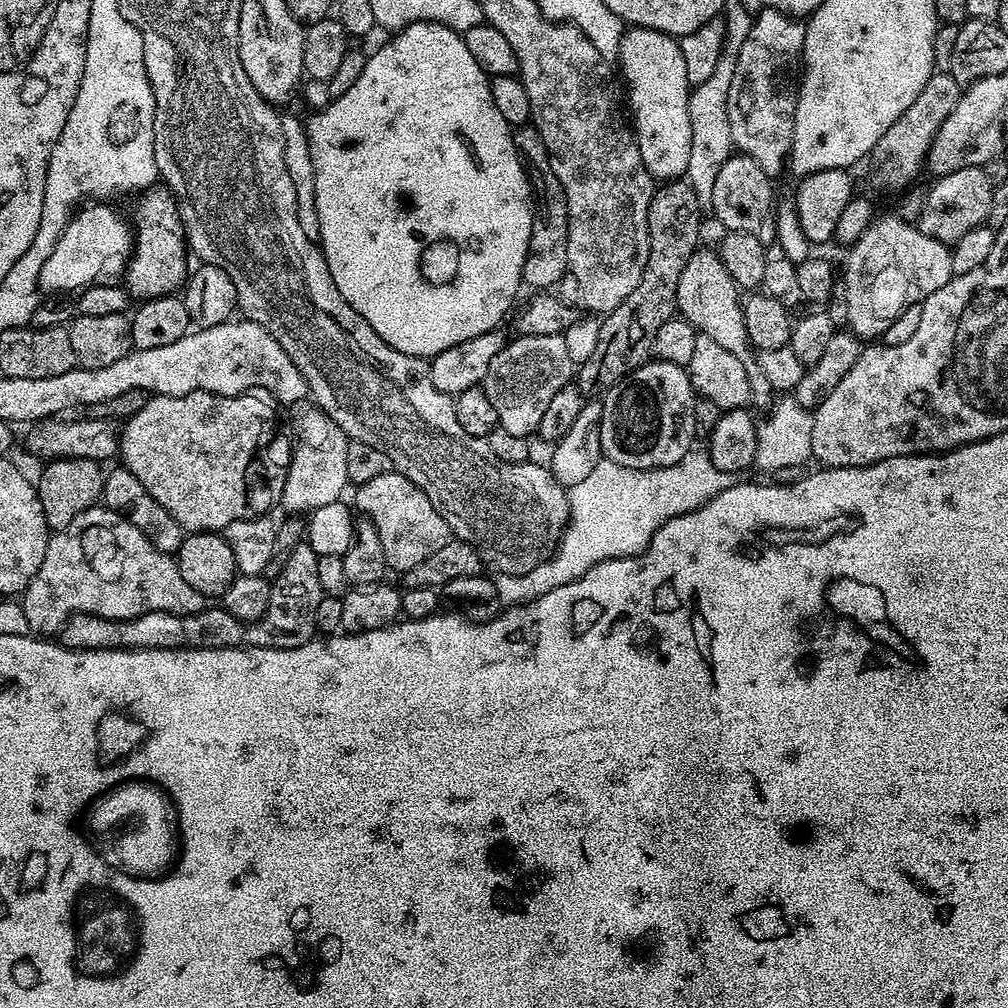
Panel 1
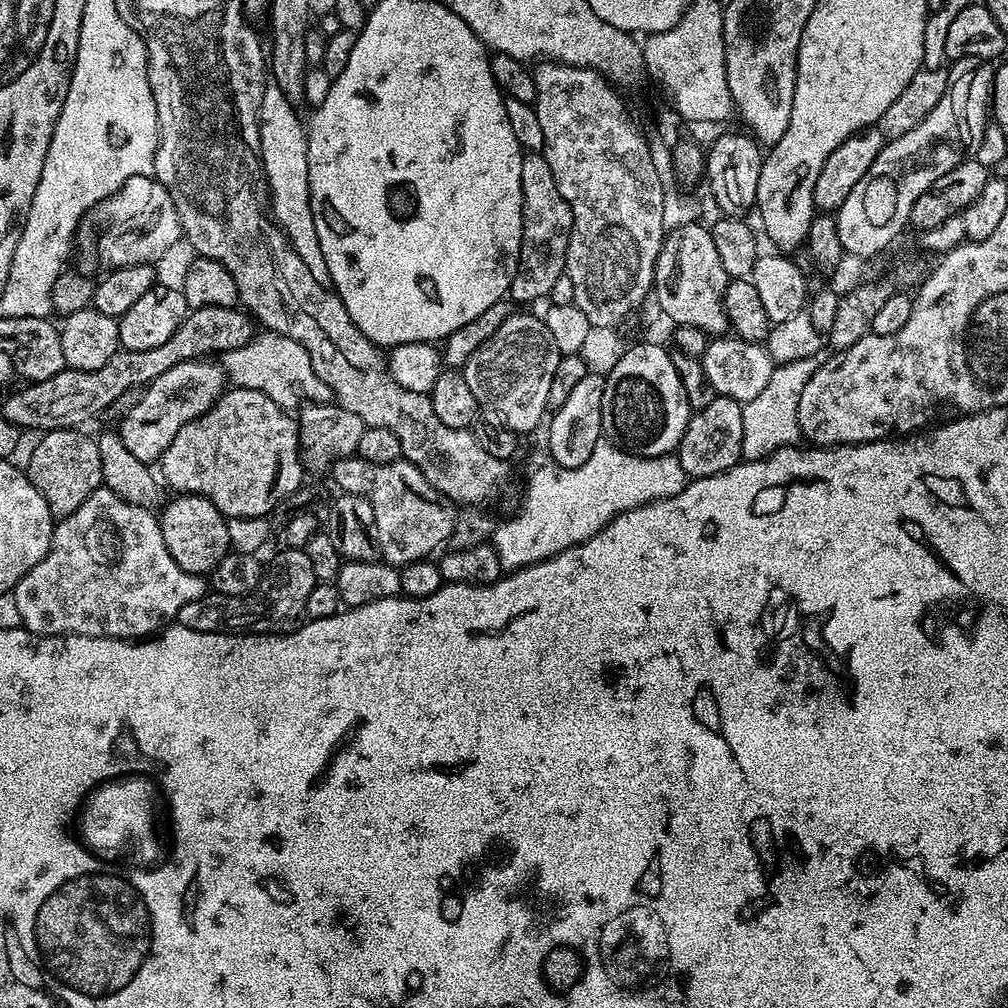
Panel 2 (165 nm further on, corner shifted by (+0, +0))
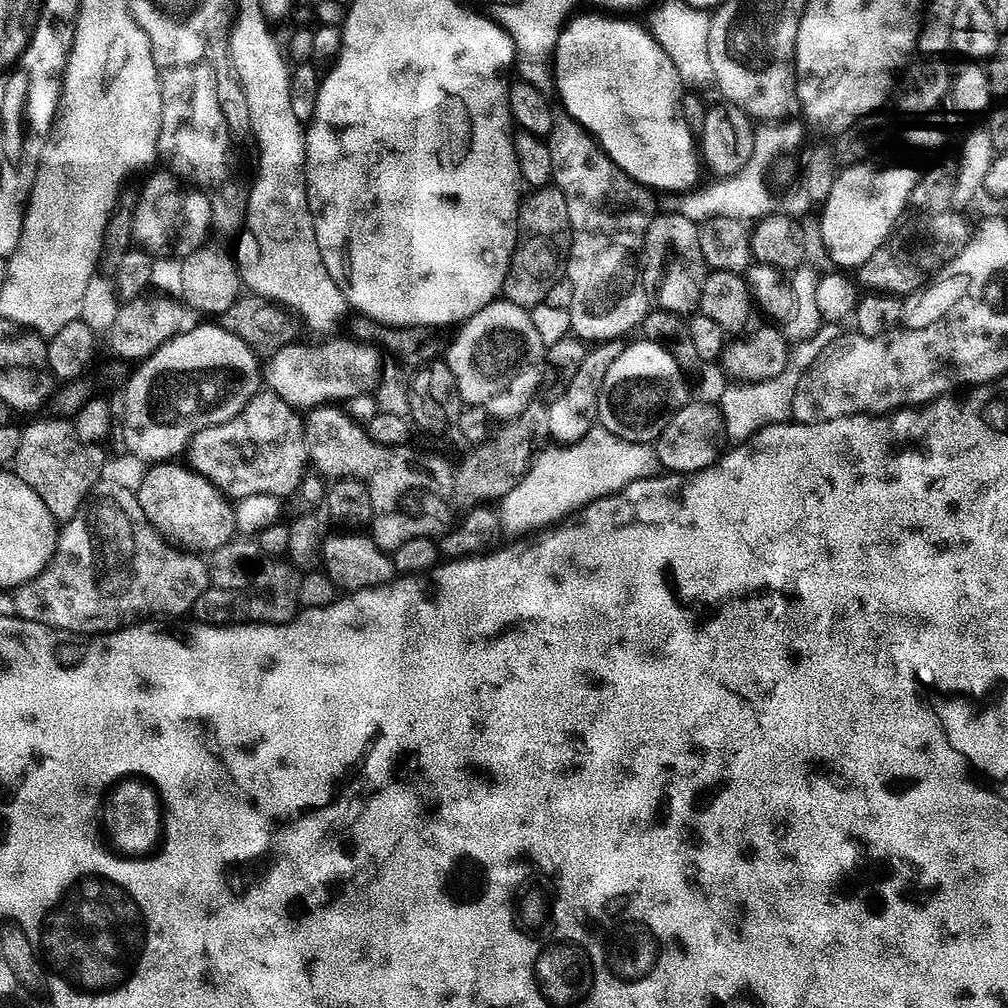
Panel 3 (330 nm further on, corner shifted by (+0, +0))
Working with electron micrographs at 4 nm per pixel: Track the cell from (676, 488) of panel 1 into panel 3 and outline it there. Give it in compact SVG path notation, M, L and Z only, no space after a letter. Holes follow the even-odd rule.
M594 427L577 444L551 446L535 453L527 474L498 502L500 526L509 537L524 538L551 529L604 496L614 496L626 485L649 480L661 471L652 444L626 442L610 430Z

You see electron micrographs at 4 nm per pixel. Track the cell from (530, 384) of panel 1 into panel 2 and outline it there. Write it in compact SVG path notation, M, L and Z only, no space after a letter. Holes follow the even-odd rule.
M511 314L488 341L474 350L462 371L478 403L502 414L513 432L525 434L534 431L540 419L541 424L545 419L546 398L550 398L550 382L554 382L554 370L558 370L561 355L539 315Z

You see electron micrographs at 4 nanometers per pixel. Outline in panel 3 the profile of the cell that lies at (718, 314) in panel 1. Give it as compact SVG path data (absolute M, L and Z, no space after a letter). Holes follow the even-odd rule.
M674 212L657 213L647 227L641 257L641 276L644 289L654 297L657 307L686 316L699 305L701 284L708 267L699 245L699 223Z

